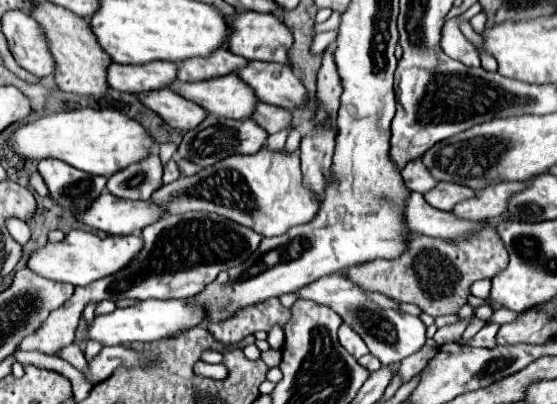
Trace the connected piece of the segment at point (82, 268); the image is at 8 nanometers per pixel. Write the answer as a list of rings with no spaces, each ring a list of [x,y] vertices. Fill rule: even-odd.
[[[72,230],[62,242],[58,242],[58,244],[48,242],[40,250],[36,250],[28,260],[28,266],[30,266],[30,270],[34,270],[36,274],[42,274],[46,278],[52,278],[58,282],[68,282],[74,286],[86,286],[90,282],[96,282],[100,278],[106,278],[106,276],[116,274],[122,268],[126,268],[140,254],[142,246],[144,246],[142,236],[134,236],[134,234],[98,238],[86,230]]]

